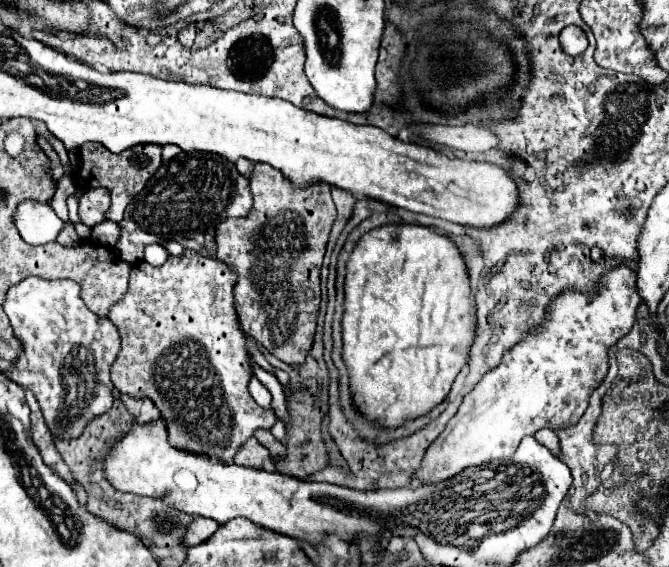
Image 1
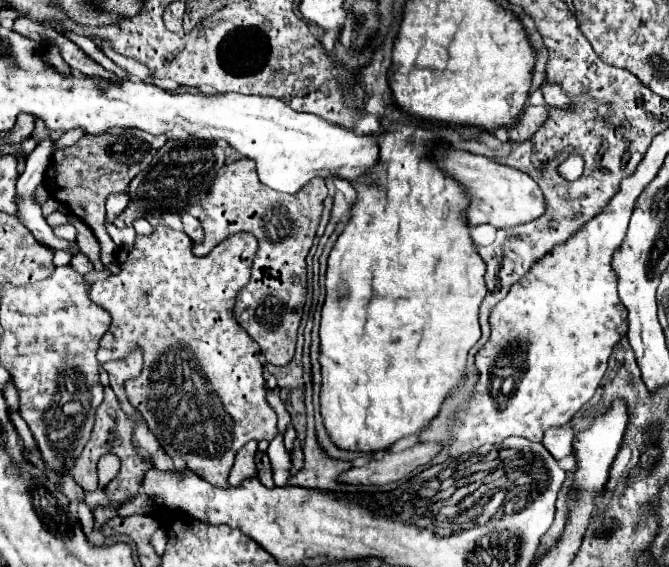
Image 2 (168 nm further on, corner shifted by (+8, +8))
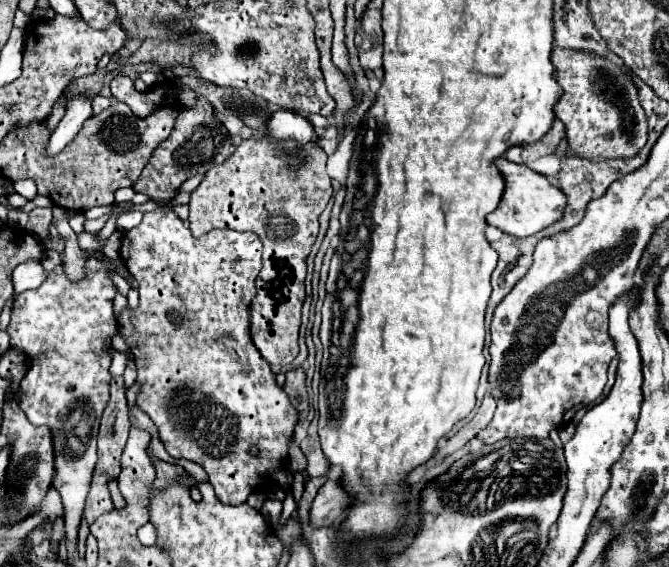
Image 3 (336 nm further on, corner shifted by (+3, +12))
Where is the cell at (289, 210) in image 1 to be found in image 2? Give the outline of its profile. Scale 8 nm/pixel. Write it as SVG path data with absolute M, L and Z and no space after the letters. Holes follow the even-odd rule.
M242 158L238 162L232 162L230 166L224 166L218 172L210 192L202 200L204 210L200 214L200 222L204 228L204 242L194 244L196 254L208 254L216 244L220 244L220 240L224 240L236 232L250 232L258 240L258 252L252 262L252 276L250 276L250 282L242 288L240 296L236 296L234 318L250 334L250 338L258 342L260 350L266 354L266 360L274 366L284 366L294 356L296 334L298 334L298 326L300 326L302 310L304 310L304 302L306 302L306 256L308 256L308 250L312 248L312 242L316 236L316 228L318 228L320 216L322 216L326 192L328 190L326 190L324 180L318 178L318 180L310 180L300 192L296 192L292 196L280 194L280 192L260 184L254 160Z

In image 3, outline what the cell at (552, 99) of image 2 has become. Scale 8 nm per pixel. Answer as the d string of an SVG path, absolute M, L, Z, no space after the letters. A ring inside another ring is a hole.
M553 48L551 62L557 70L557 82L563 88L563 96L555 106L555 116L565 124L567 156L579 156L587 160L611 160L633 158L647 142L647 116L637 100L637 86L625 72L621 72L609 60L593 56L593 52L573 52L571 48Z

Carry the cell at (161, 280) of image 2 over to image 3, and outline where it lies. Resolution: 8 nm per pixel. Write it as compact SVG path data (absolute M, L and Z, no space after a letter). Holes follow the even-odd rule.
M155 208L153 212L143 214L143 220L141 220L139 226L135 226L133 230L123 234L121 260L125 262L127 270L133 274L133 278L139 282L139 298L141 298L139 308L135 312L123 310L123 314L119 318L119 332L127 340L129 352L133 354L133 360L135 360L137 370L139 370L137 382L141 384L141 390L137 394L137 406L157 426L159 438L161 438L165 450L169 452L169 456L185 458L185 460L191 460L191 462L199 464L207 472L209 482L215 488L217 498L225 504L233 504L233 506L243 504L249 498L249 494L255 492L257 488L263 490L263 488L275 486L273 472L277 472L279 468L285 466L285 460L287 460L287 454L289 454L289 442L293 440L293 430L295 430L295 424L299 420L299 414L291 406L283 388L277 386L275 374L269 370L269 364L265 360L261 360L261 354L253 346L253 340L251 340L251 334L249 334L249 302L255 296L255 278L261 272L261 242L259 242L259 238L253 232L235 232L235 230L213 230L213 232L207 232L205 236L201 236L201 238L193 238L187 224L181 222L179 216L171 208ZM169 310L177 310L183 316L183 322L179 326L175 326L169 320L169 316L167 316ZM253 446L259 450L255 456L251 454Z

